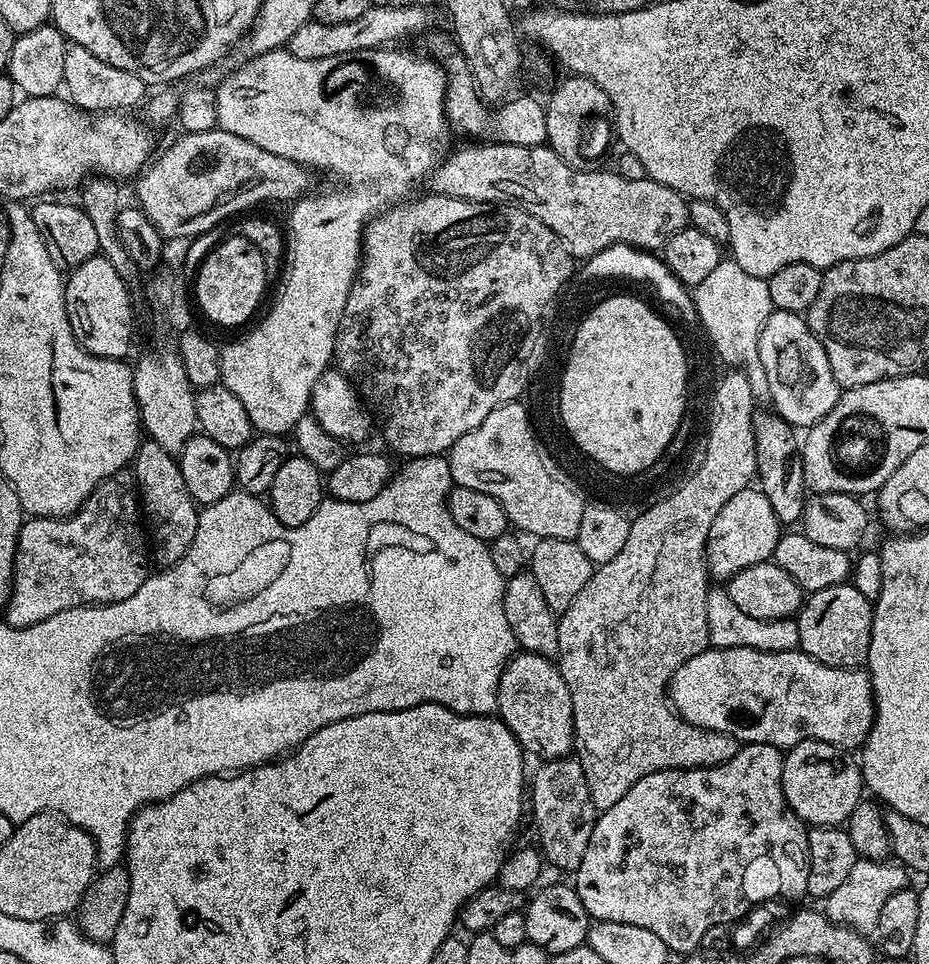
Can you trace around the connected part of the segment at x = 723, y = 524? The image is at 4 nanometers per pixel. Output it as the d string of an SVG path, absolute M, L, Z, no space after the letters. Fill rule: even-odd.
M756 486L742 489L730 498L730 502L726 502L726 506L722 506L722 510L718 510L718 518L714 518L714 526L710 526L708 545L704 551L709 573L720 579L717 581L724 582L729 576L738 574L738 570L746 570L746 566L771 561L781 535L781 522L770 507L766 494Z

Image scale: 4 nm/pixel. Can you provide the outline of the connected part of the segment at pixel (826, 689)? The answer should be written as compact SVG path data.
M713 648L694 654L672 676L670 703L686 722L721 732L744 744L769 744L781 750L803 740L817 740L845 750L859 749L876 717L872 678L860 668L826 666L802 651L763 652L753 648Z

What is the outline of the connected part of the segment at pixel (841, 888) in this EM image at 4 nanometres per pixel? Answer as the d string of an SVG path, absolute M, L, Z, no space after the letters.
M857 858L850 870L850 875L834 889L834 894L823 897L822 904L824 905L822 905L822 911L824 915L833 920L835 924L842 924L845 927L851 928L854 932L861 934L869 934L868 932L871 932L871 934L875 933L879 926L879 915L882 906L889 900L890 895L909 887L910 884L910 881L908 881L910 873L903 864L899 862L888 863L887 859L865 860Z

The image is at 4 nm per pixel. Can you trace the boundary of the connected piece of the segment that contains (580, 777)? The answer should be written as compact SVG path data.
M571 755L561 756L559 760L545 760L541 768L530 776L530 816L536 823L536 832L540 835L538 847L547 863L568 874L575 874L582 862L582 854L586 854L586 846L590 846L590 834L596 825L598 810L590 798L590 786L586 782L586 774L582 770L579 759Z

